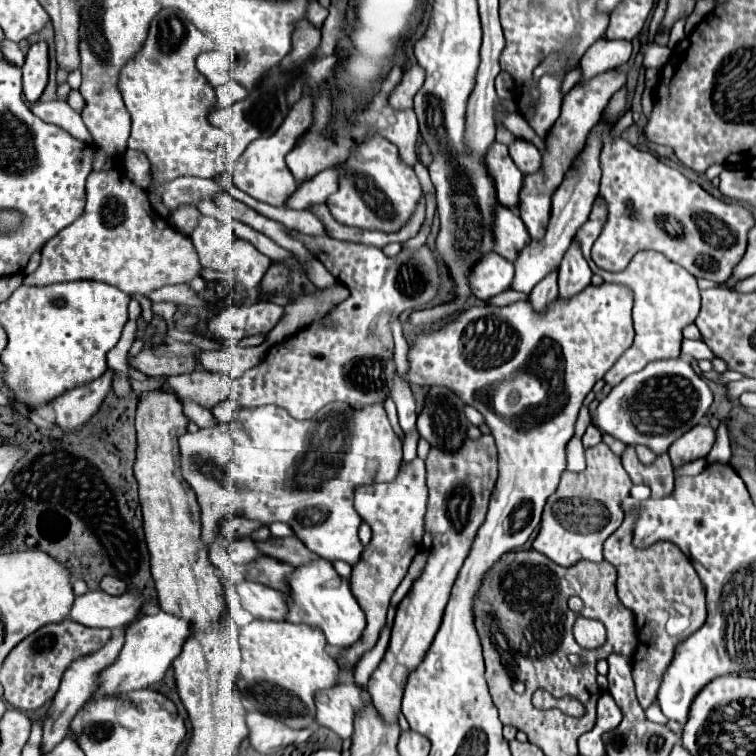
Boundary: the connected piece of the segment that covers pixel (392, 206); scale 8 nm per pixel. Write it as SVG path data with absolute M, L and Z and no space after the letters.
M371 136L365 144L361 144L351 154L347 164L341 166L341 170L339 192L329 196L327 206L333 218L345 226L399 232L409 222L419 200L423 198L423 188L415 170L409 170L407 164L399 158L397 146L381 136Z

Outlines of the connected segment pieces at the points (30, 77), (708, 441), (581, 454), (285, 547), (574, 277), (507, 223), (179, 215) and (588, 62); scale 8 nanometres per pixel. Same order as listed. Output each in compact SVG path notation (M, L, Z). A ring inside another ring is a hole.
M37 42L29 48L23 64L23 94L29 102L37 102L49 80L49 46Z
M697 424L679 440L675 440L669 448L669 456L675 468L705 458L715 444L715 430L709 424Z
M571 438L571 442L567 444L567 470L573 472L581 472L585 470L585 448L581 444L579 438Z
M287 536L287 538L271 538L267 542L257 542L259 548L263 550L263 554L273 556L275 560L287 562L295 568L311 562L311 560L319 560L319 556L311 554L311 550L307 550L299 538L295 536Z
M573 242L565 252L565 258L559 268L559 298L569 300L591 284L591 268L583 258L579 246Z
M505 206L497 208L493 234L495 234L495 252L509 262L515 262L521 250L527 248L531 242L531 236L527 234L523 220L519 218L519 212L507 210Z
M180 206L171 214L170 223L178 230L191 234L197 226L201 213L195 206Z
M597 40L581 58L581 78L577 84L585 84L597 74L603 74L607 70L613 70L615 66L621 66L631 56L631 42L627 40Z

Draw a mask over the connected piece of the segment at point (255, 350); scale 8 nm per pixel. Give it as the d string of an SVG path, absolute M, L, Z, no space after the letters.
M225 346L221 350L207 350L199 352L199 362L203 364L205 370L225 374L229 378L239 378L245 370L257 366L265 358L265 348L263 346Z

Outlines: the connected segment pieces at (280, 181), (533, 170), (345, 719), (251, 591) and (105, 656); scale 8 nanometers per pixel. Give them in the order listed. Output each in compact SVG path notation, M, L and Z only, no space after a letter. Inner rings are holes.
M303 94L303 98L293 106L289 116L285 118L285 126L281 126L269 140L255 140L251 144L251 148L247 148L243 152L239 164L241 164L241 168L249 168L249 196L253 196L261 202L267 202L271 206L283 206L285 200L295 192L295 180L285 164L285 154L287 154L287 150L291 150L295 146L295 140L313 122L313 118L311 118L313 104L309 100L311 98L307 98L307 94Z
M517 140L513 146L509 146L509 154L525 176L537 174L541 170L541 154L531 142Z
M341 682L331 690L321 690L315 694L317 722L325 728L337 732L343 740L353 736L355 716L365 706L371 706L371 698L355 684Z
M241 582L239 594L241 594L245 610L249 610L255 618L265 618L265 620L287 618L289 602L283 592L257 582Z
M123 632L111 636L111 640L103 646L103 650L99 650L99 652L95 652L95 654L89 654L87 658L79 658L77 662L73 662L73 664L65 670L63 680L61 680L61 686L59 686L59 692L55 694L55 698L53 698L53 702L51 702L49 710L47 710L47 718L45 718L45 722L43 722L43 746L45 746L45 752L53 750L53 748L65 738L65 734L67 734L67 730L69 730L69 724L71 724L71 718L75 718L77 710L87 702L89 694L91 694L91 692L95 690L95 686L97 686L97 676L99 676L99 672L117 658L121 646L123 646Z

